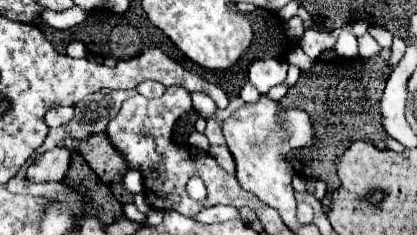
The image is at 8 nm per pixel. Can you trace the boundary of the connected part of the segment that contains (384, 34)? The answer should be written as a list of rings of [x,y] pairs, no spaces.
[[[370,26],[368,29],[368,32],[375,38],[383,48],[389,48],[389,46],[392,46],[392,33],[388,30],[385,30],[381,26]]]

